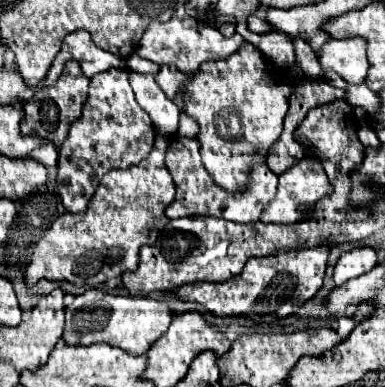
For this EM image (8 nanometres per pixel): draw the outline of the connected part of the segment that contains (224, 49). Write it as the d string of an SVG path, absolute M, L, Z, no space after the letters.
M171 17L165 23L151 23L149 29L145 31L141 43L137 45L135 53L139 57L145 57L145 59L153 61L153 63L173 65L181 73L185 73L189 79L193 79L203 63L217 61L217 59L227 59L229 55L239 51L239 47L245 45L245 43L247 41L239 33L235 33L233 37L223 37L217 29L197 21L193 17L183 17L183 19Z

